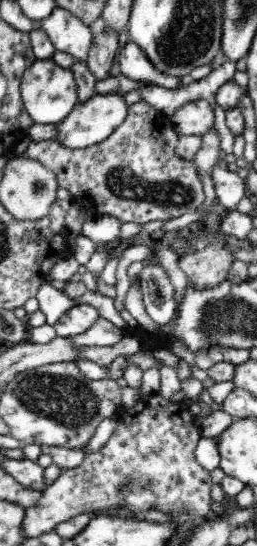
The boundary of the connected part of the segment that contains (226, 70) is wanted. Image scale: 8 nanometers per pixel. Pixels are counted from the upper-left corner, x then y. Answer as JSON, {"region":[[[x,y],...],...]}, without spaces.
{"region":[[[228,59],[217,68],[212,69],[202,79],[182,78],[182,81],[173,88],[142,84],[133,90],[150,107],[170,116],[188,103],[194,103],[194,101],[200,101],[200,99],[211,101],[214,92],[223,83],[230,82],[235,71],[237,71],[235,62]]]}

